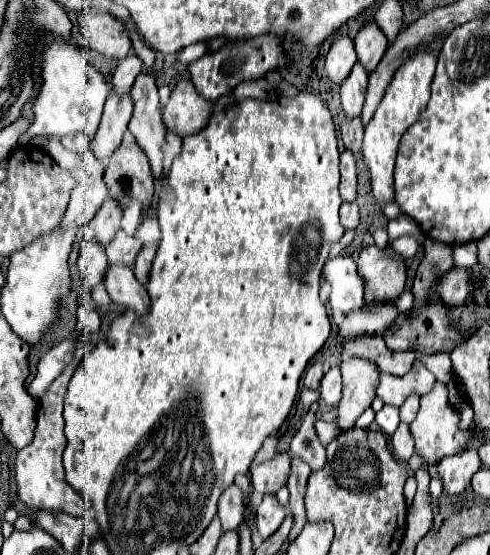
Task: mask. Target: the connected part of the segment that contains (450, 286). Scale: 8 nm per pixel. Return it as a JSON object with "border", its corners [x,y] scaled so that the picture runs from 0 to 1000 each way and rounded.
{"border":[[[929,479],[892,512],[896,512],[892,526],[896,526],[904,548],[941,551],[949,533],[957,530],[957,486]]]}

